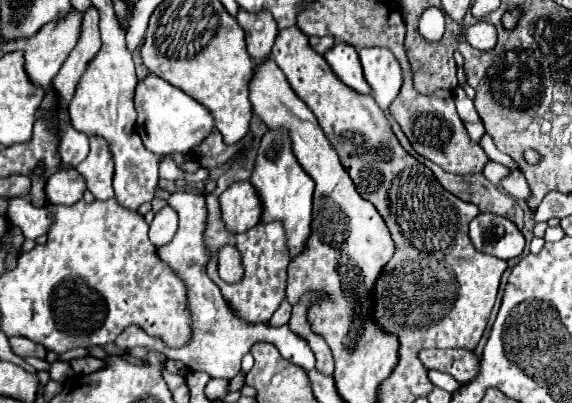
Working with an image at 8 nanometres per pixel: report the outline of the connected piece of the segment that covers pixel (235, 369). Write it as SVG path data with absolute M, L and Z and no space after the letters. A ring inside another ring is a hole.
M174 192L168 198L168 206L174 208L176 214L180 216L180 226L178 226L176 236L168 244L158 248L158 256L164 264L168 264L178 274L178 278L186 286L186 296L188 296L186 308L192 314L192 338L182 348L168 348L160 338L148 336L144 332L144 328L132 324L116 338L116 346L120 350L128 350L128 348L134 348L134 346L144 346L148 350L160 350L168 358L184 362L190 370L206 372L212 378L232 380L240 372L242 356L250 352L250 346L256 344L256 342L270 342L278 348L278 352L286 360L302 366L304 370L312 370L316 360L314 360L314 354L312 354L312 350L310 350L310 346L304 338L298 338L296 334L292 334L288 324L280 326L280 328L274 328L266 322L248 324L246 320L236 316L236 312L224 300L220 288L208 278L208 274L206 274L208 256L204 254L204 242L202 242L202 232L204 232L204 222L206 222L204 196L196 196L196 194L190 194L190 192Z

